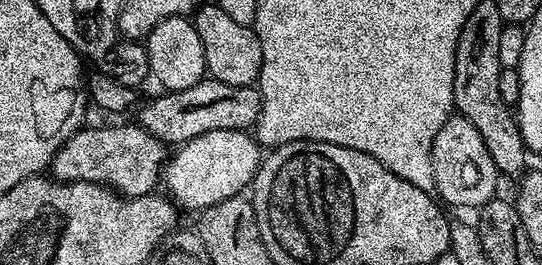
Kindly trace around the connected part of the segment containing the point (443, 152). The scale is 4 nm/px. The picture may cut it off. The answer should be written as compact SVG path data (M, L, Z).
M460 114L450 116L443 130L435 134L435 142L431 146L431 166L435 174L436 195L446 205L477 210L498 195L499 173L495 162L491 162L491 154L487 154L487 146L483 146L479 130L475 130L475 126L471 126L471 122Z

